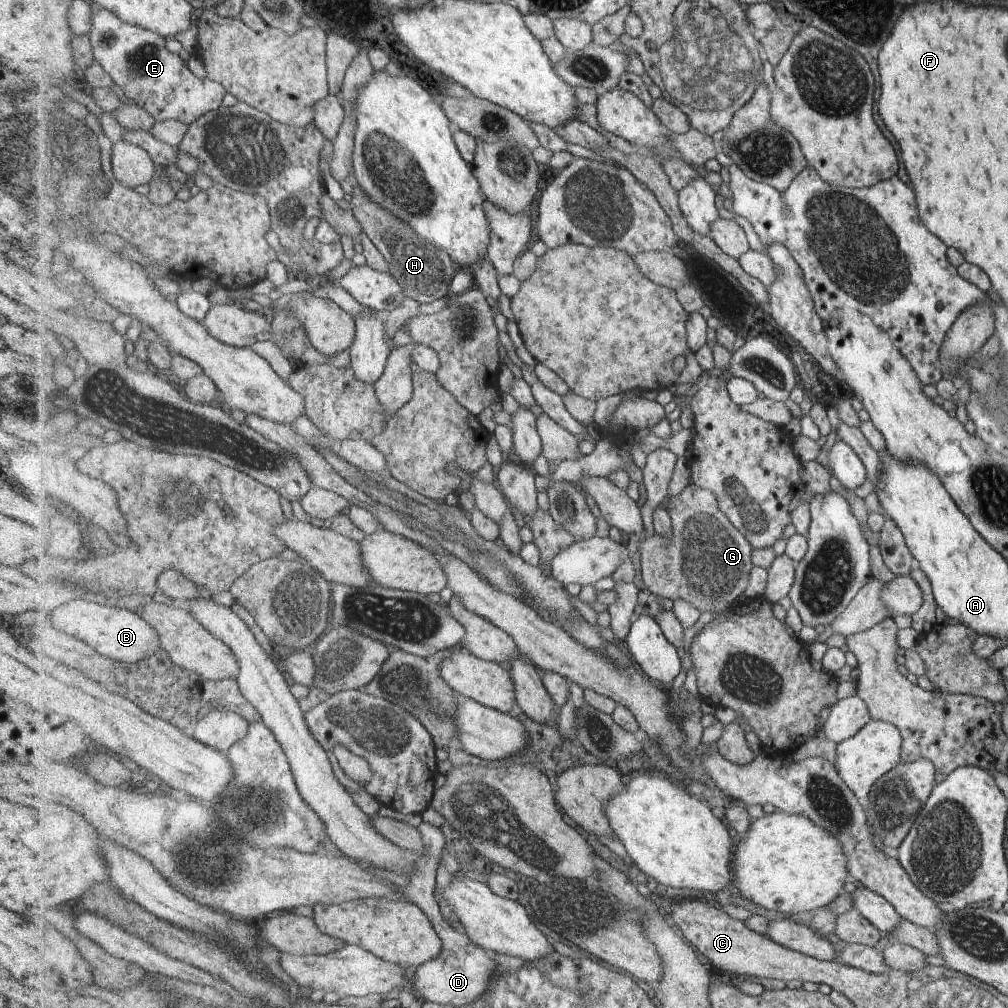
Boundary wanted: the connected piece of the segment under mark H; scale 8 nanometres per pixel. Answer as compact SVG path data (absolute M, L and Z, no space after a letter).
M363 186L355 188L355 198L350 199L349 206L360 222L362 230L369 235L381 254L385 256L389 271L397 278L397 282L401 282L407 297L419 303L429 304L451 294L449 285L457 274L457 266L447 252L440 250L429 240L417 234L413 226L409 226L401 218L397 218L393 212L383 208L381 202L377 204L373 198L369 198Z

